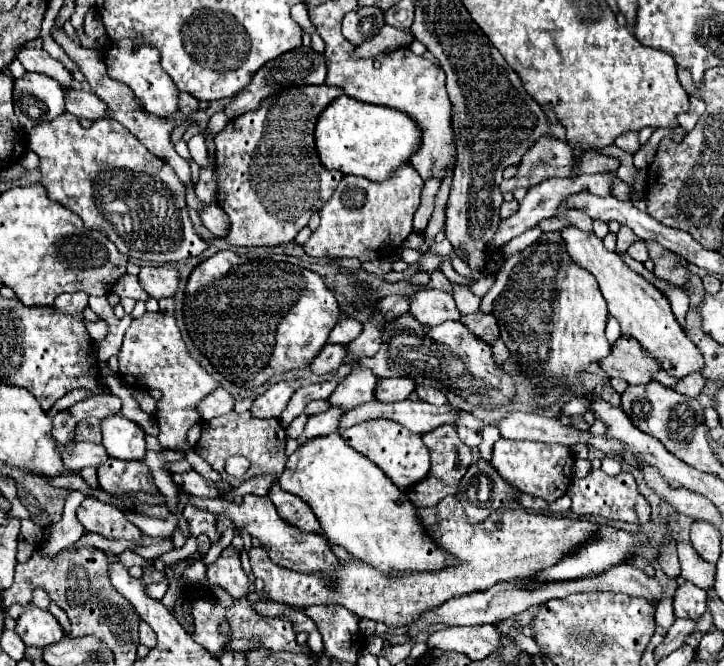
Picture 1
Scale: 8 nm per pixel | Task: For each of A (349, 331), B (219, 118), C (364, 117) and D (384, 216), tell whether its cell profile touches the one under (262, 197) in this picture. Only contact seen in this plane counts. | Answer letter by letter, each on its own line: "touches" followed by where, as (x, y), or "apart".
A: apart
B: touches (222, 129)
C: touches (316, 143)
D: touches (331, 194)

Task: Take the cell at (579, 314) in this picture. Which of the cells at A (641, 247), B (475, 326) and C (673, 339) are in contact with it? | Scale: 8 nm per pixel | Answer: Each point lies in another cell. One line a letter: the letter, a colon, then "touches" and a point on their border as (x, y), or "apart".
A: apart
B: touches (497, 323)
C: touches (586, 270)

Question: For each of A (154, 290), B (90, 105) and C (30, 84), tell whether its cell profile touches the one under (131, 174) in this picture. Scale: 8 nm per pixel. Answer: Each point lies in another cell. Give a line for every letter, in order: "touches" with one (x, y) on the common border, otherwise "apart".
A: touches (155, 264)
B: touches (73, 114)
C: touches (46, 122)

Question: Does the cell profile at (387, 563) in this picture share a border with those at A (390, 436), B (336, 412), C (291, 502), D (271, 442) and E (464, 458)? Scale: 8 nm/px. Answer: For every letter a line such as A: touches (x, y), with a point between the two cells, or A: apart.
A: touches (371, 461)
B: touches (317, 436)
C: touches (303, 501)
D: touches (283, 470)
E: touches (409, 499)

